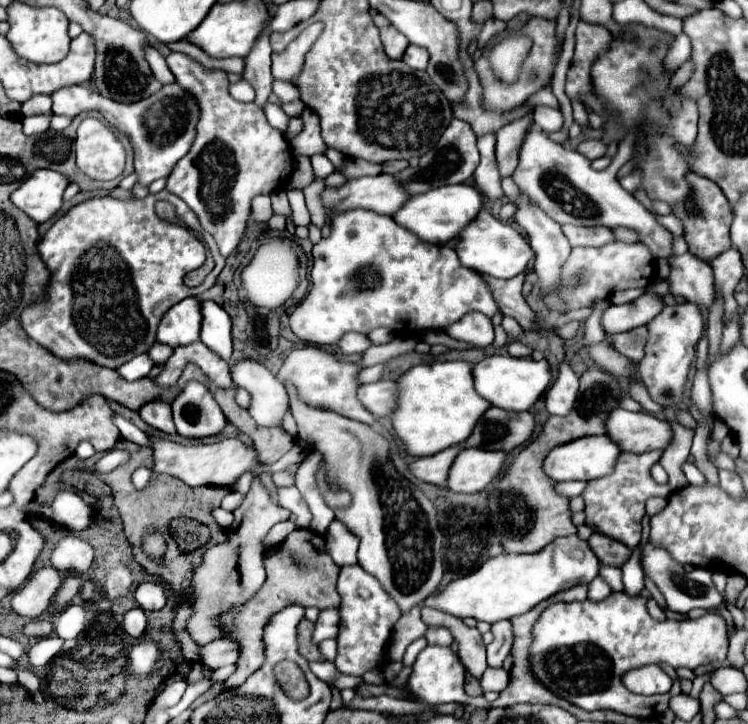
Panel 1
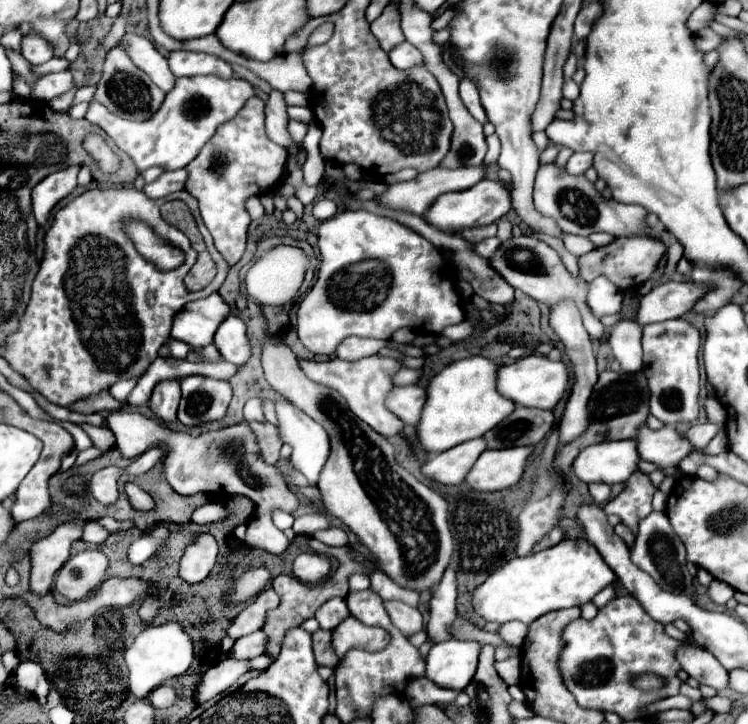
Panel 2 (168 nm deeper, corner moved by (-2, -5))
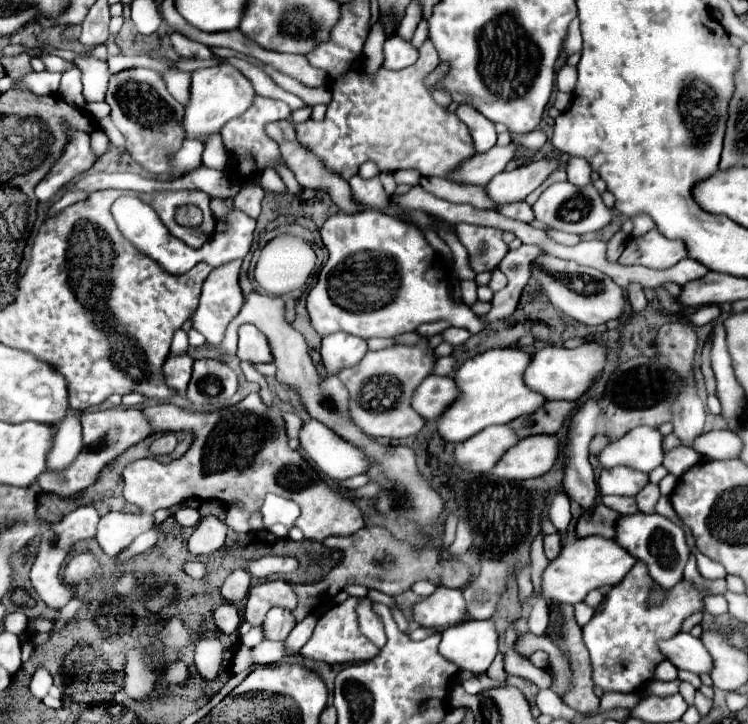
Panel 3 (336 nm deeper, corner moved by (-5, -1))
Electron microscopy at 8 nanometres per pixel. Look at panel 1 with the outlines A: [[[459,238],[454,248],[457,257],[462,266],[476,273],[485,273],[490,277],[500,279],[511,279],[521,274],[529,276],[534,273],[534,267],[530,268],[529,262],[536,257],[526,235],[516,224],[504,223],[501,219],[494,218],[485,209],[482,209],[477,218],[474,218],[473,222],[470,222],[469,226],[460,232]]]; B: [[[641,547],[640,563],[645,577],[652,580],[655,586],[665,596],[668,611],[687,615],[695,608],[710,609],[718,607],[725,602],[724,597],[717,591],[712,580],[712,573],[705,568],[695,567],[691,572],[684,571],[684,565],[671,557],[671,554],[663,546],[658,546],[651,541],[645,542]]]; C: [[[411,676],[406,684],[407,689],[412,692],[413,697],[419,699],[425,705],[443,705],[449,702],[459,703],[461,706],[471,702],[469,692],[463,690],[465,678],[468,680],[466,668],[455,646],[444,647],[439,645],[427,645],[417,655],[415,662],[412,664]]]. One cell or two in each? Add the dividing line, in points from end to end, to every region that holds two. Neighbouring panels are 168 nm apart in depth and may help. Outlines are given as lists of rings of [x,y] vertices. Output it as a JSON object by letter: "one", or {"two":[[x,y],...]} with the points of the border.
{"A":"one","B":"one","C":"one"}

